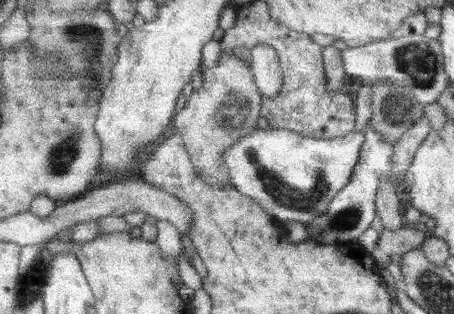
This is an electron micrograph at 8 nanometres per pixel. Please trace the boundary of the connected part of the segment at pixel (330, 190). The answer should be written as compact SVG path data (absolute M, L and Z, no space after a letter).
M270 126L266 130L258 128L258 130L247 132L246 136L239 138L223 152L223 161L228 165L232 186L236 187L240 194L256 200L278 222L285 224L289 220L296 220L304 223L312 222L317 216L328 212L331 200L353 179L364 144L365 129L324 140Z

